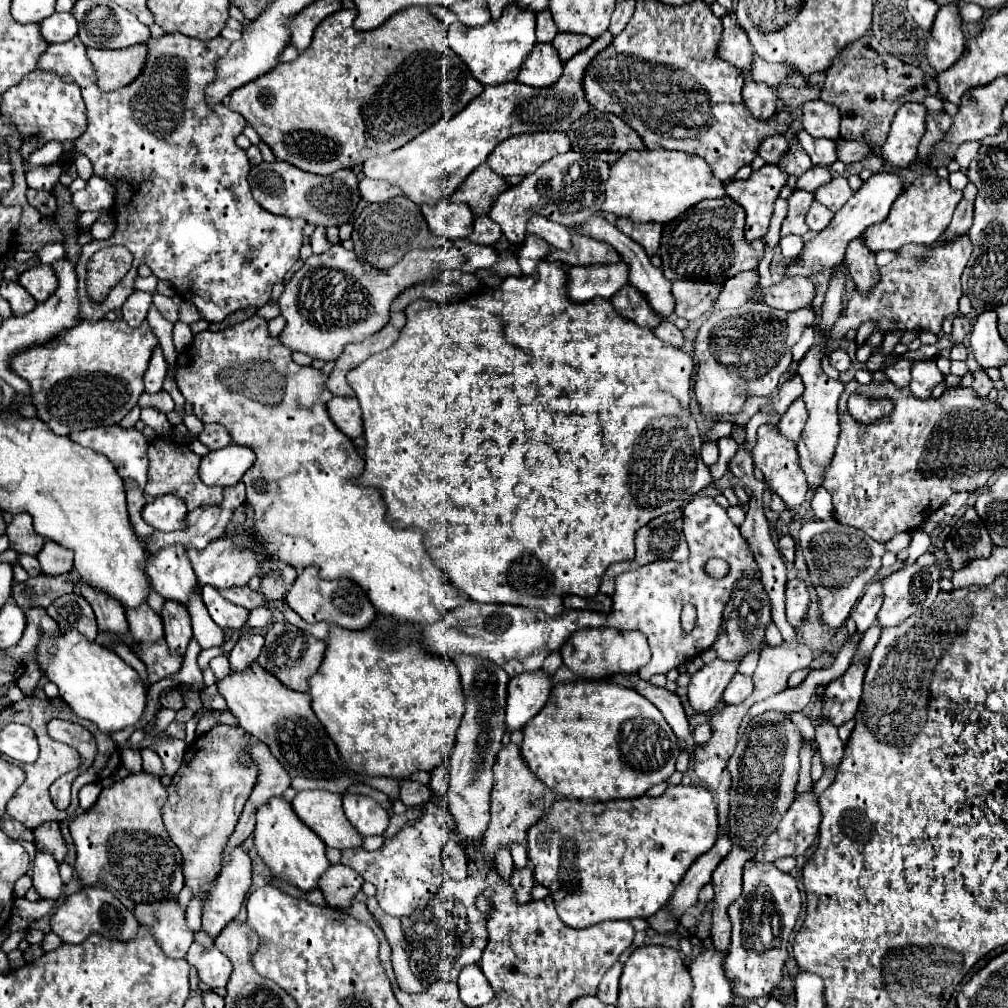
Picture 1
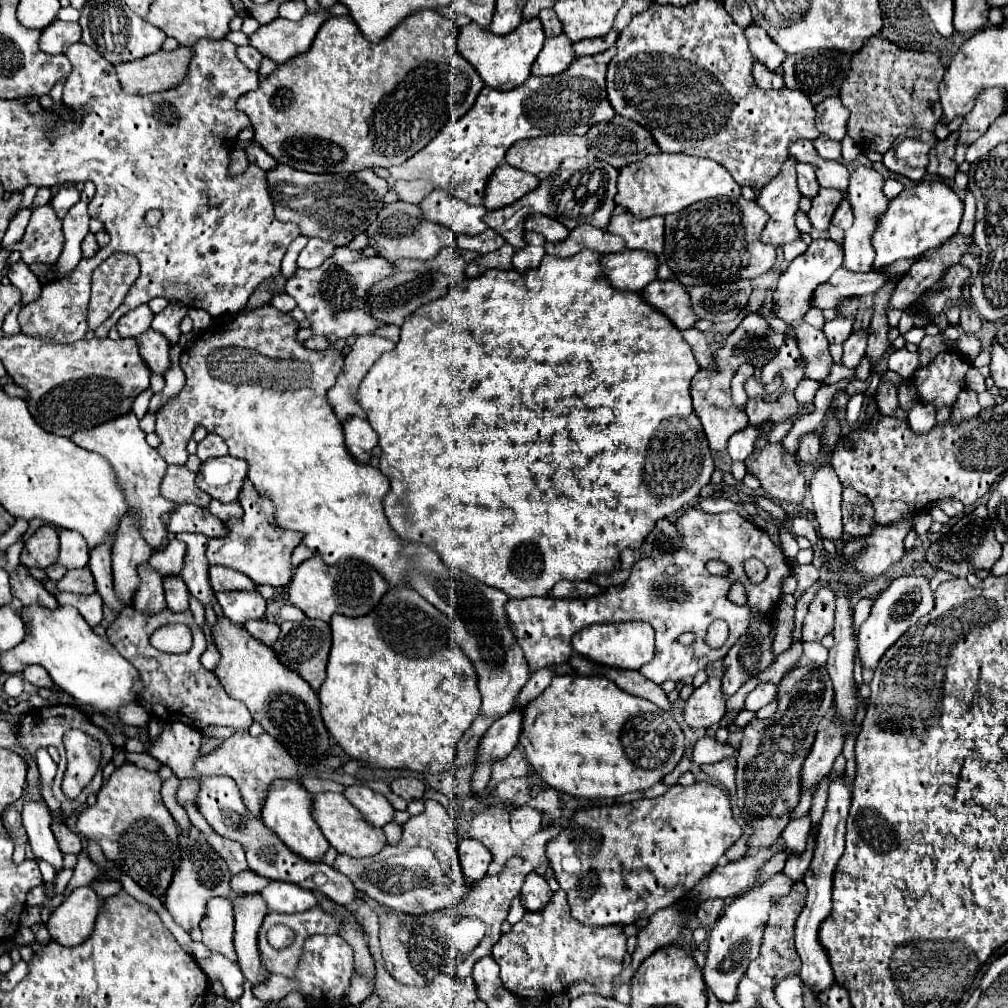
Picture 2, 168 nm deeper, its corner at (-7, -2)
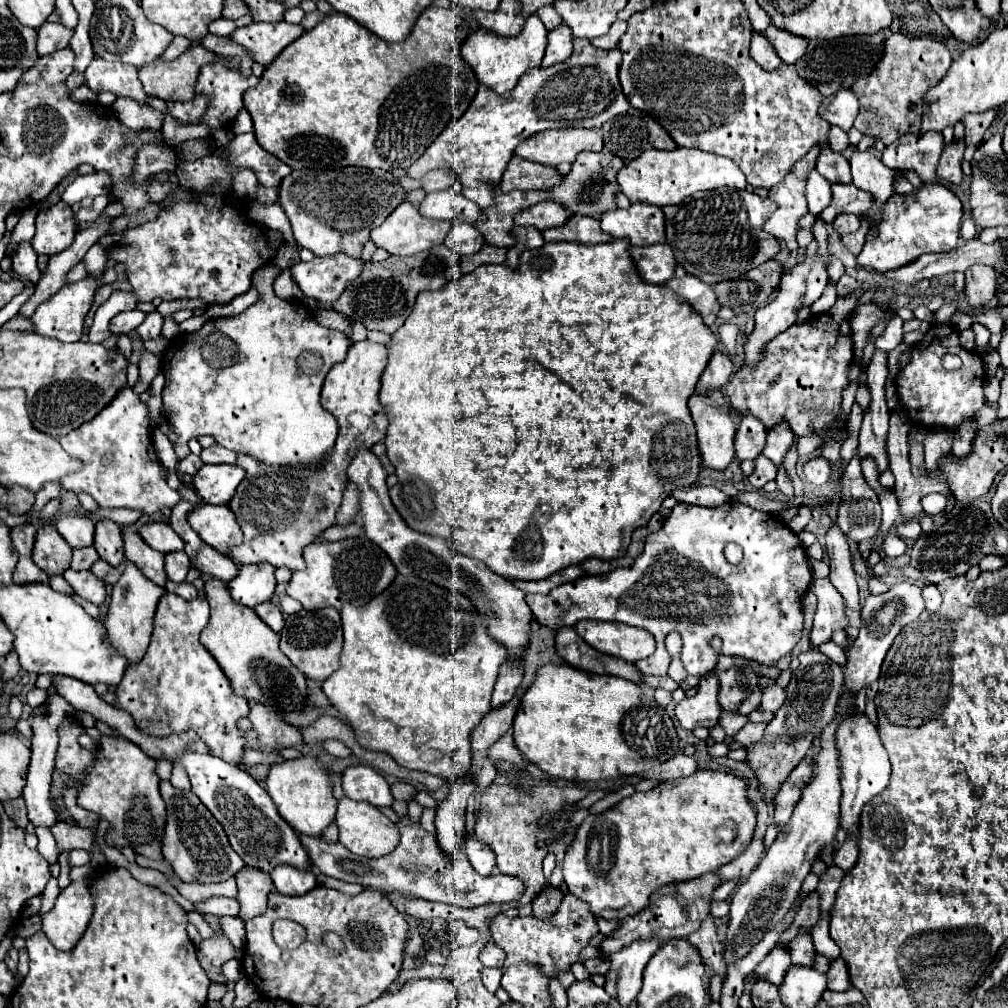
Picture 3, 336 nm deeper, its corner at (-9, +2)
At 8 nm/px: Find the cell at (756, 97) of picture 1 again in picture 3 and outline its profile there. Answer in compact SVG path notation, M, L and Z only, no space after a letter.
M753 32L751 36L751 58L765 70L777 70L781 64L781 58L775 54L771 42L763 38L763 32Z

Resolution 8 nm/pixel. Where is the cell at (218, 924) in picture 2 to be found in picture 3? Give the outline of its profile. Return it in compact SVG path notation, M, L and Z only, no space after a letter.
M213 934L213 938L203 940L199 944L197 958L199 958L199 964L203 966L203 970L205 970L205 974L209 976L211 982L227 984L221 968L227 960L235 958L235 948L233 948L231 940L225 934L221 934L221 936Z

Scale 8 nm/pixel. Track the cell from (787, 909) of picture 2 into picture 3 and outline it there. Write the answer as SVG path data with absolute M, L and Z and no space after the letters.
M811 892L811 894L801 902L801 908L799 908L799 912L797 912L797 916L795 916L793 926L781 936L779 944L785 944L785 946L787 946L787 944L795 938L795 934L801 932L801 928L811 928L811 926L815 926L817 920L819 920L819 896L817 896L817 892Z

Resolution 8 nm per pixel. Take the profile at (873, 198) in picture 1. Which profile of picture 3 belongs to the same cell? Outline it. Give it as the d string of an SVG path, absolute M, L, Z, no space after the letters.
M807 256L803 262L799 262L791 272L785 272L783 278L781 278L781 284L779 284L779 294L777 298L763 306L761 310L757 310L755 314L755 330L749 334L747 342L745 342L745 364L747 366L753 366L757 362L763 360L763 354L765 354L765 348L767 344L777 336L781 334L783 330L787 330L791 324L797 322L797 312L799 308L803 306L811 306L825 290L827 286L827 270L825 270L825 262L821 262L819 256L811 258Z

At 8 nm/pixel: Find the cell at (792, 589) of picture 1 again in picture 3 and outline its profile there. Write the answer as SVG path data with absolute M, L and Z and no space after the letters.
M829 578L815 580L811 590L817 596L819 604L817 604L817 612L815 612L815 620L809 636L811 636L811 644L819 646L823 642L829 642L835 630L841 630L843 626L847 626L847 614L843 614L843 598L839 598Z

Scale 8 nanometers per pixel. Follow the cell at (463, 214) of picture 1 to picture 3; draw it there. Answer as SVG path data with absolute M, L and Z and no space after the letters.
M451 188L443 190L443 192L431 192L423 198L421 206L419 206L421 216L425 218L433 218L433 220L467 220L467 222L477 222L479 218L485 218L483 210L467 200L463 194L453 192Z

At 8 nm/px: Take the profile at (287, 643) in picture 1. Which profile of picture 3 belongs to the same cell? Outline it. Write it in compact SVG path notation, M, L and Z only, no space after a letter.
M335 608L323 610L301 610L285 618L285 628L281 630L281 652L303 672L309 680L323 682L339 668L339 654L343 644L341 616Z

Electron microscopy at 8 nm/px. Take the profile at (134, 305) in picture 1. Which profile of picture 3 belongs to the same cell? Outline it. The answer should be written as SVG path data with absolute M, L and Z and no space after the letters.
M129 310L129 312L121 312L117 314L111 324L109 324L109 332L119 336L119 334L127 334L131 330L135 330L141 322L145 320L145 312L141 310Z

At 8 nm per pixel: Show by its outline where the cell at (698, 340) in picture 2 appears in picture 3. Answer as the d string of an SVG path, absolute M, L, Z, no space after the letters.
M715 352L707 370L703 372L703 376L697 382L697 394L709 394L715 388L723 388L733 372L733 362L727 354Z

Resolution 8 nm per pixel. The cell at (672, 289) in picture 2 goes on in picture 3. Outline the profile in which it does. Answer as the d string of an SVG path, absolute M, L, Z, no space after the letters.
M689 274L685 278L671 278L667 286L671 286L681 298L685 298L703 316L707 326L711 326L717 320L717 312L721 310L721 306L713 286Z

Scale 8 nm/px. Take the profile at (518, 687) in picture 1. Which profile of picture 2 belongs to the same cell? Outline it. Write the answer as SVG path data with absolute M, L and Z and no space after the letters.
M515 708L507 716L495 720L493 726L481 738L481 756L505 758L519 742L521 720L523 720L523 708Z

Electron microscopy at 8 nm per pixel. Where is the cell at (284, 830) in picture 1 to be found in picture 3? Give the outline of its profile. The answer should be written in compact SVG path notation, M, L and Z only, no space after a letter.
M303 754L281 764L273 764L265 778L265 790L275 802L281 818L299 834L319 836L335 820L337 798L333 796L333 780L327 766L315 756Z

